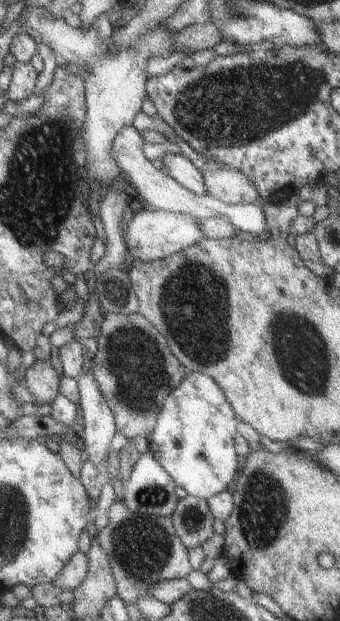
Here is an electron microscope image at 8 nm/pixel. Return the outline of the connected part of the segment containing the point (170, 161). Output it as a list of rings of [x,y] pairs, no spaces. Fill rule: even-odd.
[[[167,153],[160,161],[162,170],[181,187],[196,195],[205,193],[202,174],[184,156]]]

